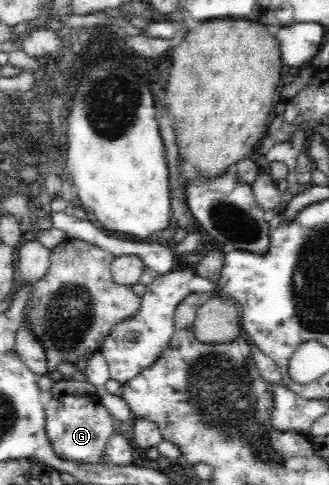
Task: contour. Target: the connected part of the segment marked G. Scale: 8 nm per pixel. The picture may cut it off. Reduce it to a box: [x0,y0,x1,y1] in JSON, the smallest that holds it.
[45,396,114,466]

